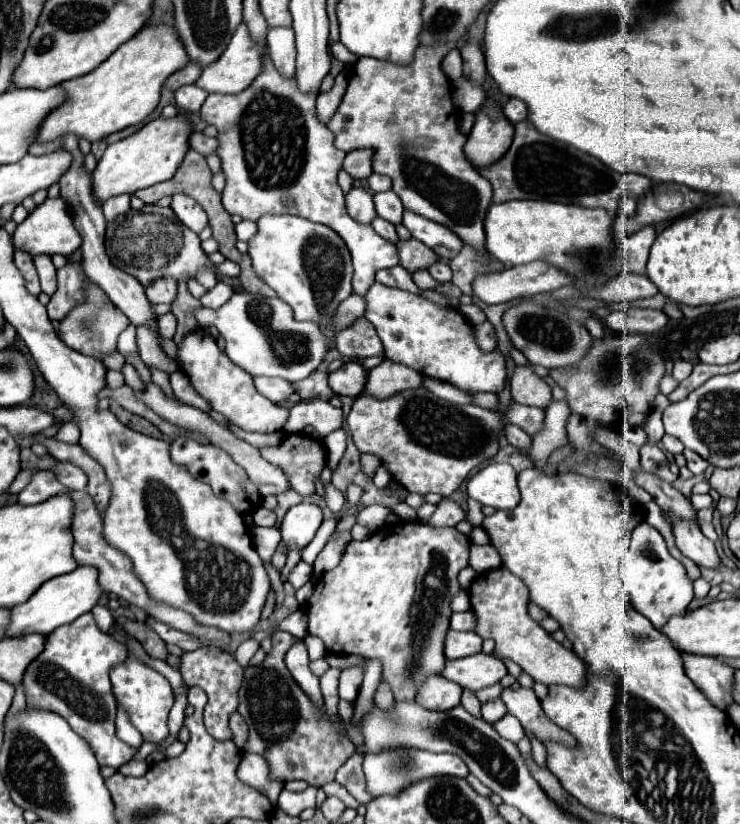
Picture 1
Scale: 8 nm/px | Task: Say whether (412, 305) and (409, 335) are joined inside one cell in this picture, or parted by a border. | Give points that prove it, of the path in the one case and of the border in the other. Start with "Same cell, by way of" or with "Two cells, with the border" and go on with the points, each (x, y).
Same cell, by way of (415, 320)

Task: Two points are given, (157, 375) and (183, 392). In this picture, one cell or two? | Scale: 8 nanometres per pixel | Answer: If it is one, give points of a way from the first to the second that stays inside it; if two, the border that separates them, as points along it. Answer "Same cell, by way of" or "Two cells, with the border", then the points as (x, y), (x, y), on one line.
Two cells, with the border (169, 375), (169, 381), (173, 393), (176, 395), (177, 400)

